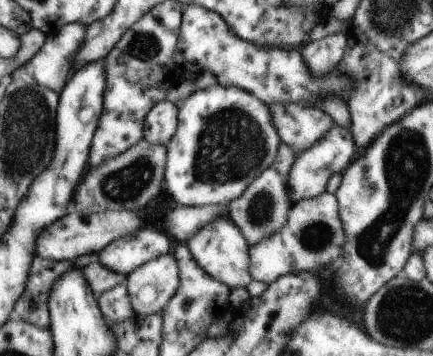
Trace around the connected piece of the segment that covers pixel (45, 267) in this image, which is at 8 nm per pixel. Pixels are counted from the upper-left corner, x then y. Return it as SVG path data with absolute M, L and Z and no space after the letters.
M36 259L34 267L32 267L30 287L26 289L26 295L18 301L16 313L34 325L51 329L52 289L56 285L56 281L74 267L76 265L72 261L64 263L52 259Z

